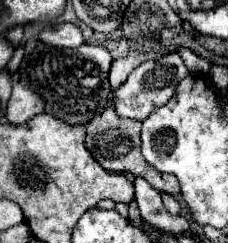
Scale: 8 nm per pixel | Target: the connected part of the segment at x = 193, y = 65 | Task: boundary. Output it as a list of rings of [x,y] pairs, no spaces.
[[[187,48],[175,49],[183,59],[186,67],[188,68],[190,74],[193,75],[207,75],[211,67],[211,63]]]

